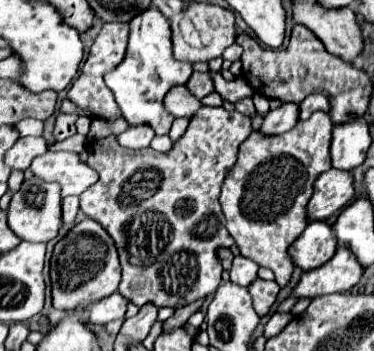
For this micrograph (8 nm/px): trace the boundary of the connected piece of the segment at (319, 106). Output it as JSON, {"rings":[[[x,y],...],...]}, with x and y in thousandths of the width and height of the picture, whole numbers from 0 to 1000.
{"rings":[[[826,268],[805,296],[799,296],[799,342],[821,342],[837,319],[864,313],[880,319],[880,279],[858,268]]]}

